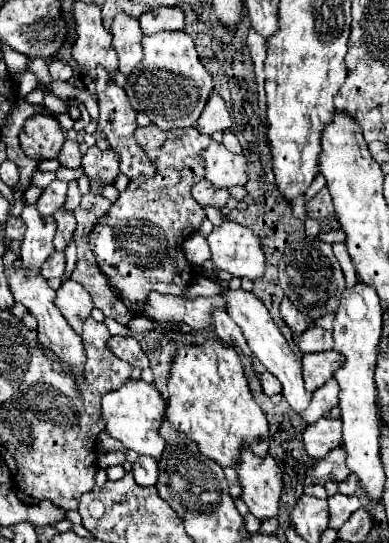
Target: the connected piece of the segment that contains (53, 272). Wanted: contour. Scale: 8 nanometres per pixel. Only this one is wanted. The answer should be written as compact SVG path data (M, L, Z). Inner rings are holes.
M53 252L45 260L45 264L41 268L41 274L47 280L49 278L63 278L63 274L65 274L65 252Z

